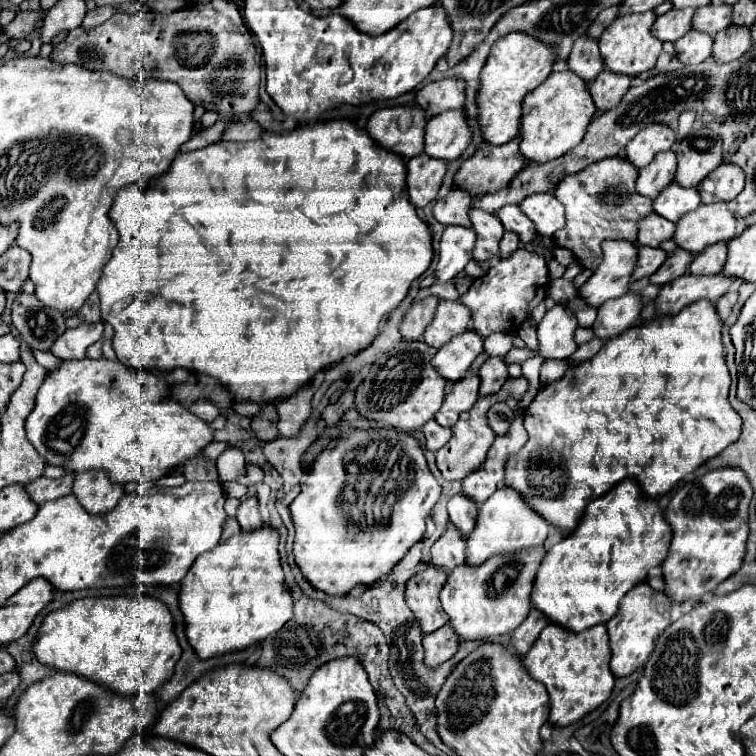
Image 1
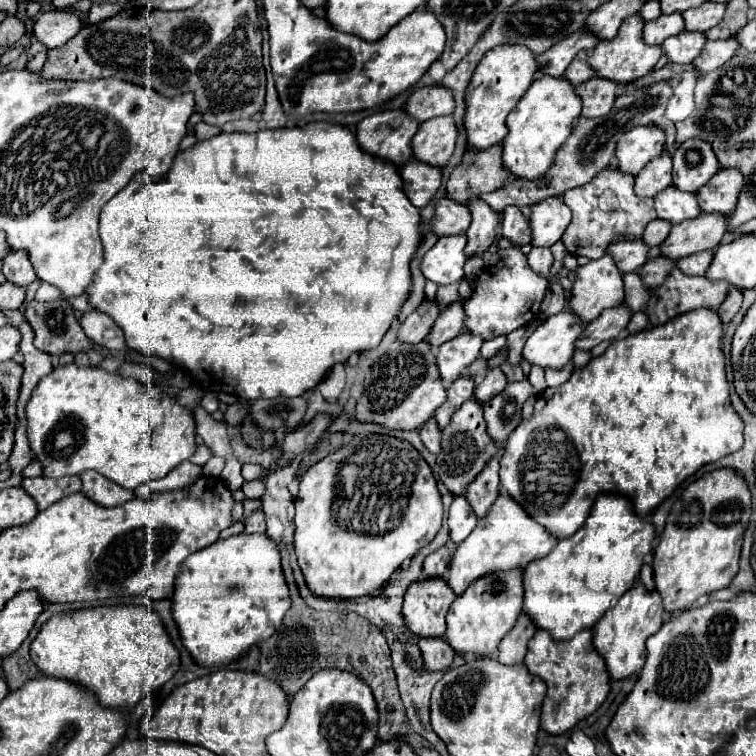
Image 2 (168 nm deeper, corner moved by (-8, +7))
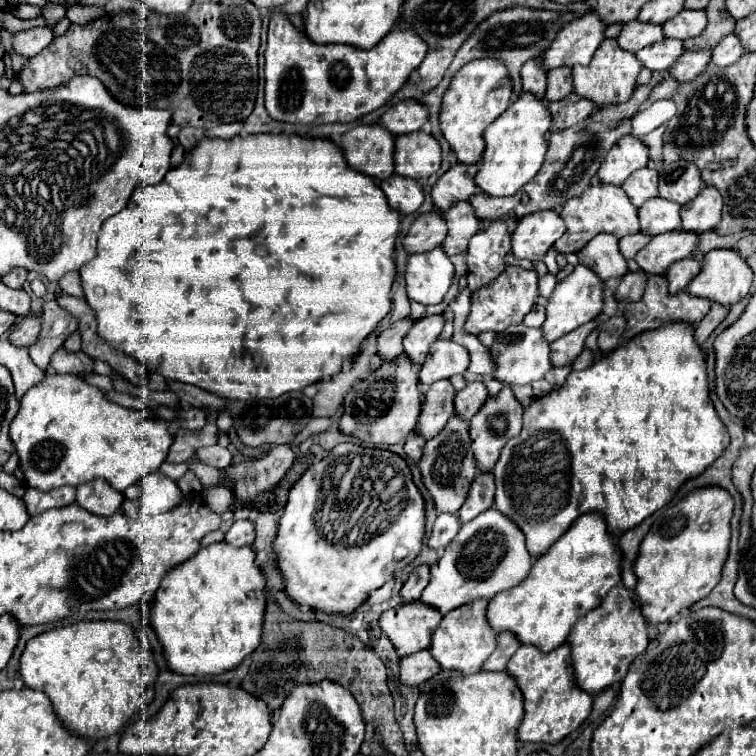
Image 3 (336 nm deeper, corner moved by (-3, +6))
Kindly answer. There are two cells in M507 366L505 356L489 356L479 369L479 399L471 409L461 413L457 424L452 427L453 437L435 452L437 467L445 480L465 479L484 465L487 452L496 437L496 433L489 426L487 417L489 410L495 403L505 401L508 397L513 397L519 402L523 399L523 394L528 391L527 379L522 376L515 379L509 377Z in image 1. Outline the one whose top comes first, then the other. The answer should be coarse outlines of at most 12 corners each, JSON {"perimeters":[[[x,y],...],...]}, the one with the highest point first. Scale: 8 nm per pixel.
{"perimeters":[[[489,356],[478,375],[479,395],[492,395],[508,379],[505,356]],[[508,377],[461,413],[453,437],[435,452],[445,480],[484,465],[496,437],[487,417],[495,403],[521,401],[528,381]]]}

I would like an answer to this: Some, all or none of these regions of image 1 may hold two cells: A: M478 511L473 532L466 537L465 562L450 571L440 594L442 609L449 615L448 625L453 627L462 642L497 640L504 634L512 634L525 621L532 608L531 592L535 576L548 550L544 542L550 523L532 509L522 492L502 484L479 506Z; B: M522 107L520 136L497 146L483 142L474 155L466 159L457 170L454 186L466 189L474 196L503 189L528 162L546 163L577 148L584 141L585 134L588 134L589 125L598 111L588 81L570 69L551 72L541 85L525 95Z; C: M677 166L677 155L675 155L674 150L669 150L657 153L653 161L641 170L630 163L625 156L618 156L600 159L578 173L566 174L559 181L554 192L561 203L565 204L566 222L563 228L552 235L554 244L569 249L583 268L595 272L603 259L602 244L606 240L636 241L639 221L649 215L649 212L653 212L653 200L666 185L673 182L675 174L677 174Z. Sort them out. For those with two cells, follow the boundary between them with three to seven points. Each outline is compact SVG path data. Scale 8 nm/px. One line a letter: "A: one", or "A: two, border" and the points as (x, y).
A: two, border (543, 544), (521, 548), (513, 552), (497, 553), (489, 556), (479, 564), (465, 563)
B: two, border (520, 136), (519, 149), (528, 161)
C: two, border (639, 169), (635, 187), (639, 192), (653, 199)

